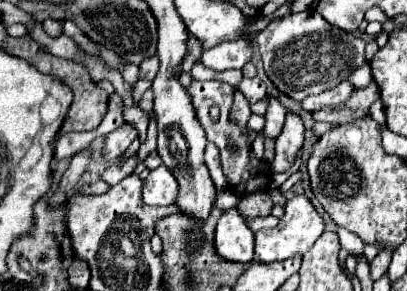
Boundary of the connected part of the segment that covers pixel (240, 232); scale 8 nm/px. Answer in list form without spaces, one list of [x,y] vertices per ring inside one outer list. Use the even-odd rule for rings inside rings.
[[[228,209],[214,233],[214,249],[224,261],[252,263],[254,257],[254,233],[246,225],[246,219],[236,211]]]

